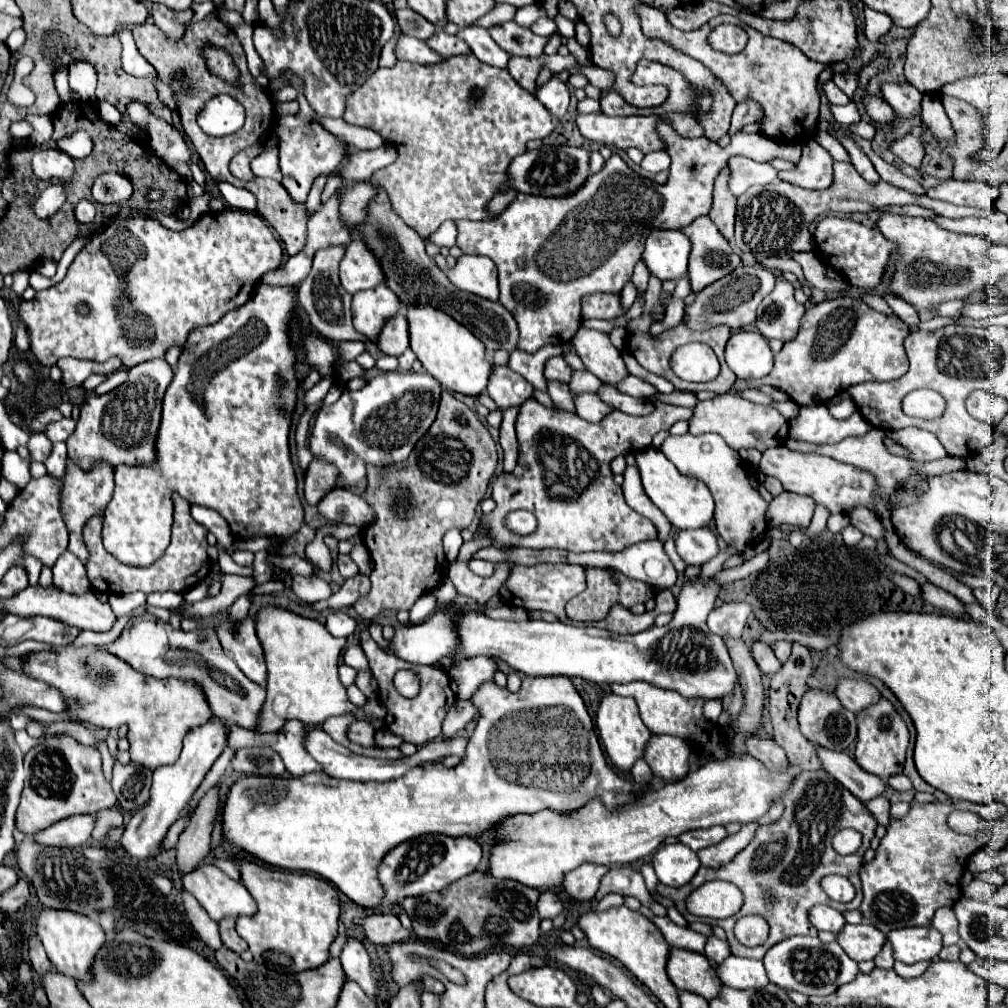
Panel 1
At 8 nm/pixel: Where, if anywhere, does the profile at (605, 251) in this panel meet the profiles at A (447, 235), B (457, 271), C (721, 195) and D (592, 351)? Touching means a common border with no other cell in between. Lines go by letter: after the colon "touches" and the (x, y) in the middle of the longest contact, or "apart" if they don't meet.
A: touches (457, 232)
B: touches (495, 266)
C: touches (713, 189)
D: touches (575, 333)

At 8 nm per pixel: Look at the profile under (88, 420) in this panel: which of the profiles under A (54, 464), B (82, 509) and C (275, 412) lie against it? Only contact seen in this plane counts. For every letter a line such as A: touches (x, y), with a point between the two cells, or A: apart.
A: touches (66, 450)
B: touches (102, 463)
C: touches (157, 433)

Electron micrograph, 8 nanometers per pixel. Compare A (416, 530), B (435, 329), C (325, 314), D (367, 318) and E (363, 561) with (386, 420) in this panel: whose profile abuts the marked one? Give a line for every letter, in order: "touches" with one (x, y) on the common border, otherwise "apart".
A: touches (412, 448)
B: touches (434, 377)
C: apart
D: apart
E: apart

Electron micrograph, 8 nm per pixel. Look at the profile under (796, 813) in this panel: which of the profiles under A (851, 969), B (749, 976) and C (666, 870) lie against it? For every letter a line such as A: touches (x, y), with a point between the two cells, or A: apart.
A: touches (786, 938)
B: touches (745, 957)
C: touches (683, 885)

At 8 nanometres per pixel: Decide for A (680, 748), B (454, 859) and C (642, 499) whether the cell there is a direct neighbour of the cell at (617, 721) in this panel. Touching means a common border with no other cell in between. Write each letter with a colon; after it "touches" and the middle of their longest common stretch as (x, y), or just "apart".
A: touches (646, 747)
B: apart
C: apart

